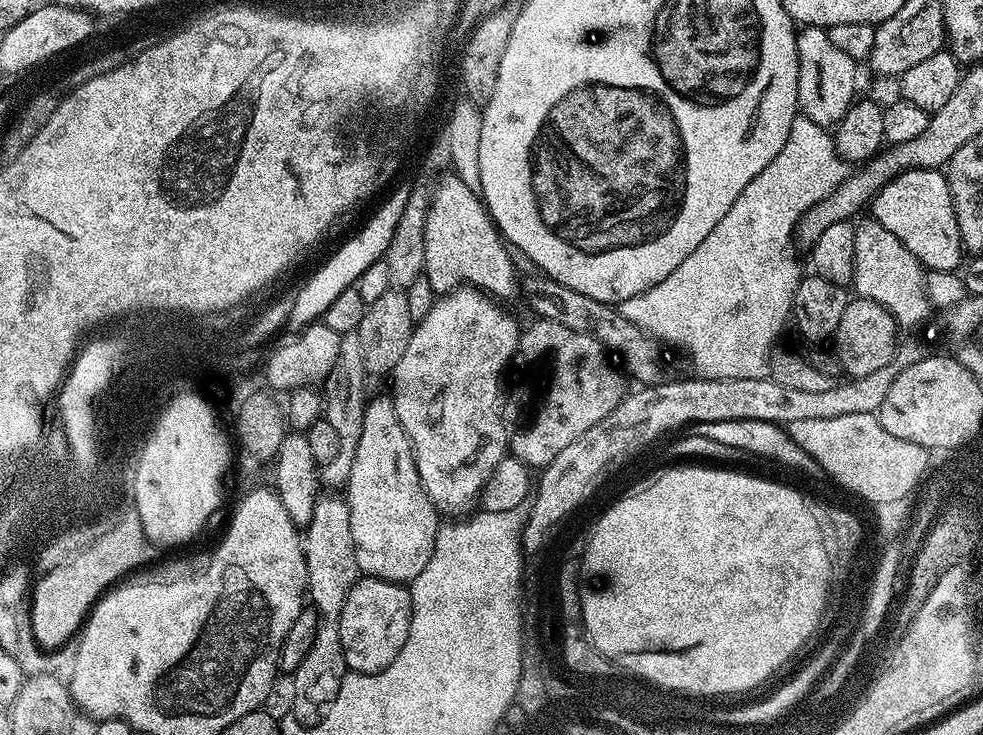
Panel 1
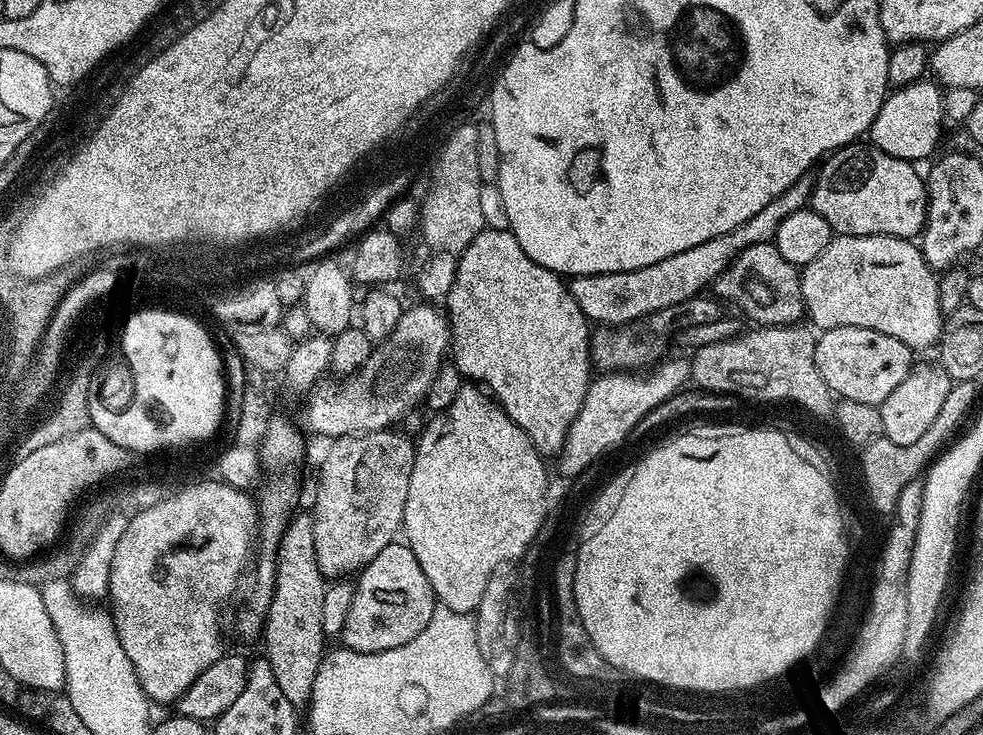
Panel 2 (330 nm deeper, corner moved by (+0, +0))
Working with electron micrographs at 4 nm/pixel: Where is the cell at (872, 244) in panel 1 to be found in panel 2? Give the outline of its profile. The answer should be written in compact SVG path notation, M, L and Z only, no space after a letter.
M833 235L832 240L814 258L814 262L803 265L800 273L802 298L807 319L817 329L838 326L862 326L866 330L878 330L898 338L907 348L919 350L937 343L940 331L944 329L945 315L940 311L938 290L940 282L937 273L926 262L923 252L912 240L897 236L842 236Z

